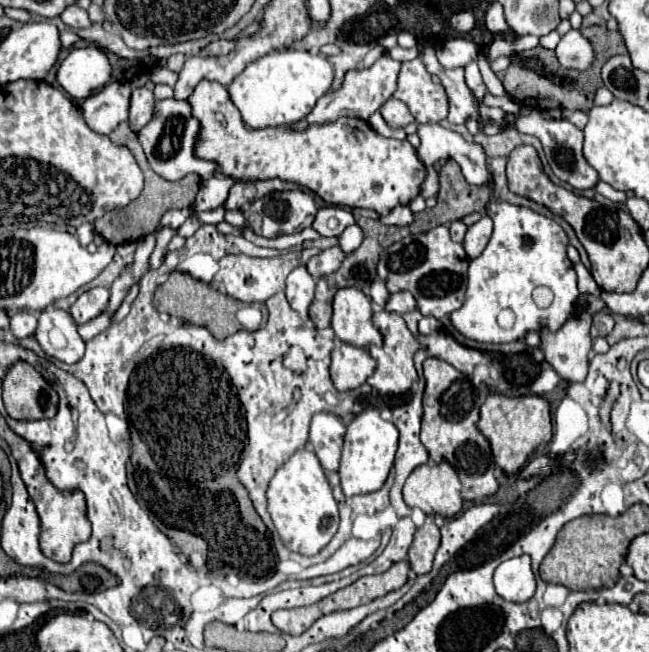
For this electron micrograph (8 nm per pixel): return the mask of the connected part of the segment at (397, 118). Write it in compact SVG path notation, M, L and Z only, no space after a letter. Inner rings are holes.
M391 97L383 107L381 107L381 115L387 121L389 127L393 129L401 129L409 123L417 123L415 117L409 113L409 107L403 101L397 101L395 97Z

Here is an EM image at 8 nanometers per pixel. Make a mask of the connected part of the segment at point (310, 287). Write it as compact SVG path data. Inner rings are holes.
M305 265L295 267L287 277L287 299L291 307L307 321L307 309L315 295L315 279L309 275Z

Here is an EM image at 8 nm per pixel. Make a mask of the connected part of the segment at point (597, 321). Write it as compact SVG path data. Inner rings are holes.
M595 313L593 315L593 327L591 335L593 337L607 337L615 325L615 319L611 313Z

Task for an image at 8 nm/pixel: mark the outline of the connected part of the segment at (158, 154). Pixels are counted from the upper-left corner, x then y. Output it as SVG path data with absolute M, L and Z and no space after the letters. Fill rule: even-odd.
M163 99L155 105L155 117L145 125L139 133L139 141L145 149L151 169L167 181L179 181L189 173L197 173L201 179L211 179L219 173L219 165L213 161L199 159L193 153L193 145L197 143L197 119L191 115L189 101Z

